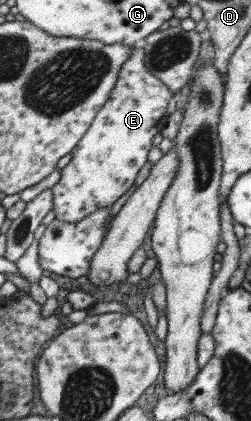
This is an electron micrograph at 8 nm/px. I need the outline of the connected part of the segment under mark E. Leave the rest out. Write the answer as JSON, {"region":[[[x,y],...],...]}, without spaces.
{"region":[[[131,48],[110,96],[72,150],[68,164],[62,169],[62,177],[51,190],[54,193],[56,220],[73,224],[93,212],[114,205],[134,186],[140,169],[146,165],[154,136],[165,127],[168,116],[166,106],[173,92],[150,74],[144,57],[143,48]]]}

